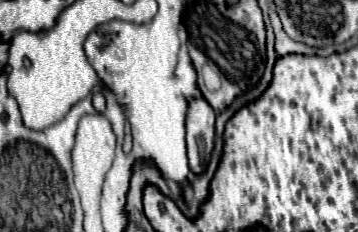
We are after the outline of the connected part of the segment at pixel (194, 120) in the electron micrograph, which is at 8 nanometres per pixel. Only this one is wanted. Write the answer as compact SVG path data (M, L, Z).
M191 98L187 110L187 156L195 174L203 172L213 150L215 136L215 110L205 98Z

